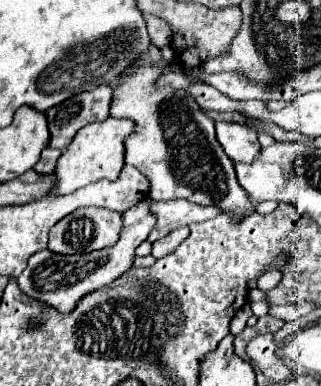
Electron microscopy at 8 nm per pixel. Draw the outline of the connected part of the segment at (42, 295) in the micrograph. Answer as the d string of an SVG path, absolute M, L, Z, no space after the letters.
M144 199L144 201L136 203L136 207L130 207L124 213L124 227L120 231L120 241L108 249L86 253L86 255L60 255L60 253L44 249L44 251L32 255L32 259L28 259L28 267L16 279L20 289L28 297L34 297L42 303L54 305L62 313L72 311L80 297L84 297L86 293L90 293L94 289L100 289L100 287L112 283L124 271L130 269L134 249L148 237L148 233L156 225L156 219L152 219L152 213L148 211L150 205L152 205L152 199Z

